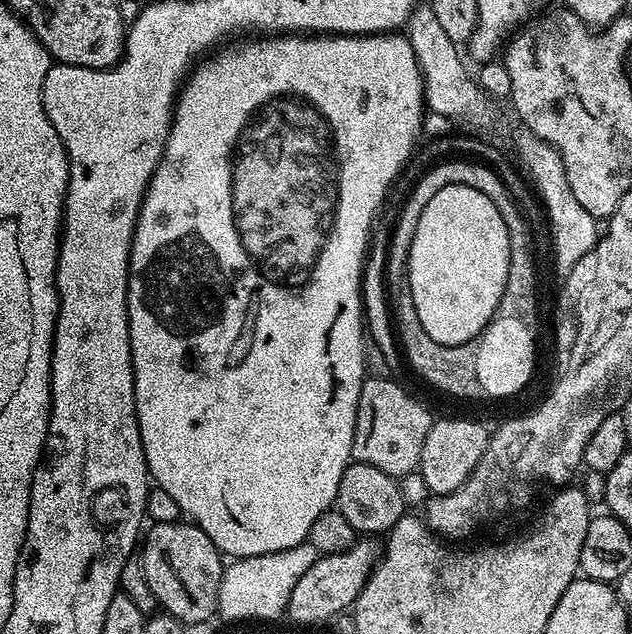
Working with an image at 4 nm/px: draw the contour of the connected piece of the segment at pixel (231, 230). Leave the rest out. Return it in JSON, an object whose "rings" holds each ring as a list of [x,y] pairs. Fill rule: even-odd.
{"rings":[[[399,32],[389,34],[281,34],[267,36],[262,40],[243,40],[240,46],[224,45],[218,52],[204,57],[192,69],[189,77],[182,83],[175,103],[175,113],[171,120],[171,131],[163,146],[163,158],[157,164],[153,176],[147,185],[143,203],[139,209],[139,219],[131,241],[131,255],[127,265],[127,315],[129,316],[129,344],[131,345],[131,363],[135,381],[135,407],[141,432],[141,444],[145,452],[148,475],[158,489],[169,492],[177,500],[180,515],[186,516],[195,525],[202,528],[205,536],[213,540],[219,553],[231,560],[265,556],[269,552],[281,552],[306,542],[309,528],[325,511],[335,506],[337,488],[341,476],[353,459],[353,432],[355,431],[355,413],[357,400],[363,387],[365,371],[363,360],[359,357],[359,326],[361,330],[361,277],[364,275],[365,255],[369,250],[372,237],[372,225],[380,213],[383,200],[388,197],[393,183],[399,178],[416,149],[421,138],[425,103],[423,95],[423,76],[419,70],[417,56],[414,55],[410,40]]]}

